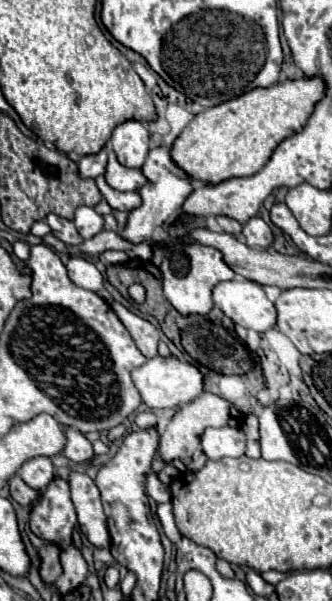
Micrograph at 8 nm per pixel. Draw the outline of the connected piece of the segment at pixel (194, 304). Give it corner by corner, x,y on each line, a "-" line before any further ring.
186,242
170,248
162,260
160,266
162,272
162,284
164,284
164,296
168,302
180,312
180,314
208,314
214,306
212,302
212,288
222,280
234,280
236,274
230,270
230,266
224,262
222,254
216,248
198,244
198,242

